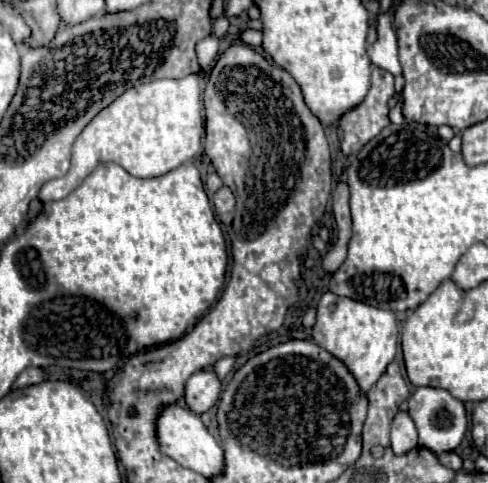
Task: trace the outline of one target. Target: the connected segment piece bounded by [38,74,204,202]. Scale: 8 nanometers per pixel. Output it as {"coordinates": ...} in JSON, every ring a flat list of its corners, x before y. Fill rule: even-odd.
{"coordinates":[[190,74,180,80,154,80,138,88,126,90,110,106,106,106,76,138,72,146,72,166,70,172,60,180,48,180,38,198,42,202,52,202,56,198,66,198,76,190,84,178,104,162,120,164,126,172,136,178,162,176,180,164,192,160,200,146,204,134,202,120,202,100,198,74]]}

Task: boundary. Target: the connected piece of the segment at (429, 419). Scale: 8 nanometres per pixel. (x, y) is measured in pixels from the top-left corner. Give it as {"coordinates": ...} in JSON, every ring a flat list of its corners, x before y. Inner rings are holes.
{"coordinates":[[416,388,414,394,408,398,408,414,416,422,416,430,420,438,418,444,432,450,434,454,454,450,462,442,468,428,464,404,444,388]]}

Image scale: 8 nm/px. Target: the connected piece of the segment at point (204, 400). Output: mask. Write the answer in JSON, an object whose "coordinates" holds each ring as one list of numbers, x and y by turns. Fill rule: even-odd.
{"coordinates":[[200,370,188,378,184,390,184,402,194,414,208,412,216,404,220,390,222,384,218,376,212,370]]}

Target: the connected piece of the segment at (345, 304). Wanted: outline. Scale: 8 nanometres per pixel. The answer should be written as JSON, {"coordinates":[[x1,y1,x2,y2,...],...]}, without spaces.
{"coordinates":[[326,292,318,302,318,316,312,328,312,340,320,348,328,350,332,356,340,358,340,362,344,362,348,370,352,370,352,376,356,378,360,390,364,390,366,394,396,356,398,348,396,316,390,310,380,310,356,302,352,298,340,298,332,292]]}

